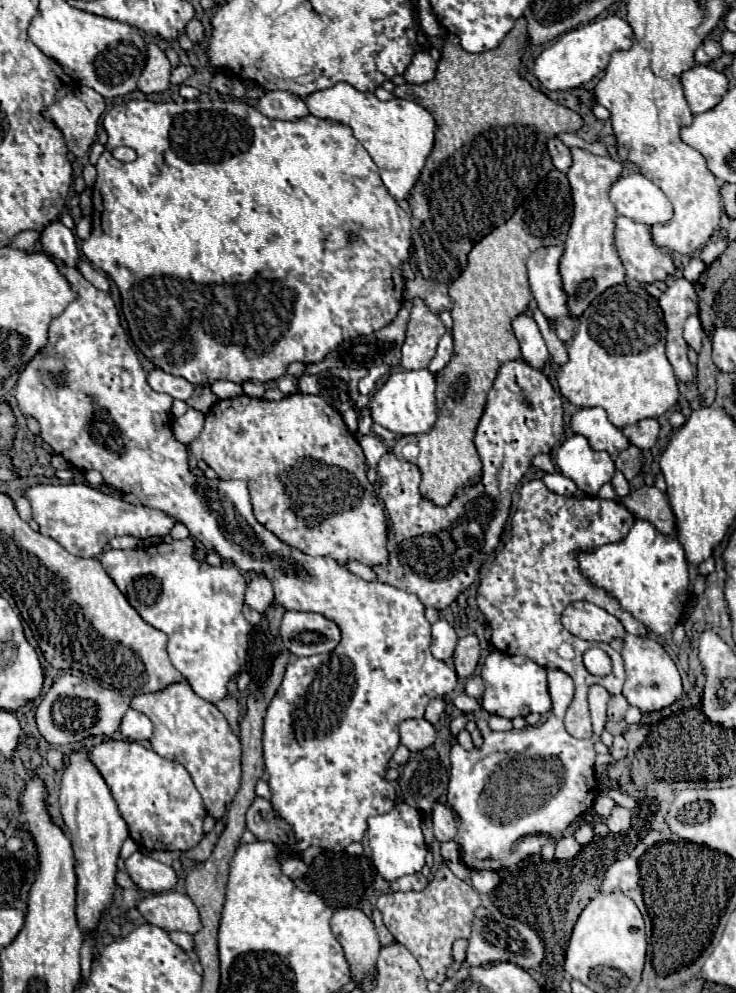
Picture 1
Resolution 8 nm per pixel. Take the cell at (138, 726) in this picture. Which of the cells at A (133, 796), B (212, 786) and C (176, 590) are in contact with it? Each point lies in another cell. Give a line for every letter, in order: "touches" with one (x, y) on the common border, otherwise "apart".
A: touches (133, 740)
B: touches (149, 720)
C: apart

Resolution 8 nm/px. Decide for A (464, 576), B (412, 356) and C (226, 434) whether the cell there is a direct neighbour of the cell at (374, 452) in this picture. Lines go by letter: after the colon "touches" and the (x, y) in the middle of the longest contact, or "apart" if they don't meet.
A: touches (375, 468)
B: apart
C: touches (366, 462)

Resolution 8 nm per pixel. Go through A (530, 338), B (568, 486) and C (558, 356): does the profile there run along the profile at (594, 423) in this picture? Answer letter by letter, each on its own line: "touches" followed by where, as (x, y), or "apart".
A: apart
B: apart
C: apart

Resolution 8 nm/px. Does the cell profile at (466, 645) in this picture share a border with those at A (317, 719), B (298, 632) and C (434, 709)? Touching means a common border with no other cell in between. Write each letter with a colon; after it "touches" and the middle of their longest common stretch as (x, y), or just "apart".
A: touches (457, 676)
B: apart
C: apart

